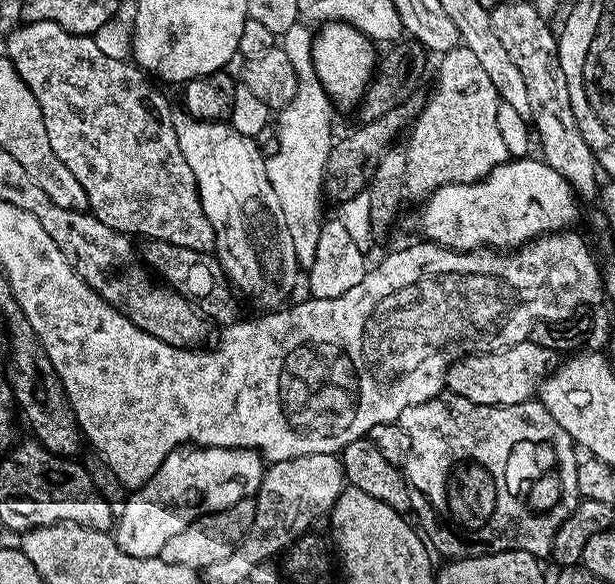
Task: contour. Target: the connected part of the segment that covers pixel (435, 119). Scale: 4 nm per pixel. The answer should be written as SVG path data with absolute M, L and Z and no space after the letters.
M463 45L443 52L439 56L440 68L436 71L436 88L431 88L428 102L410 128L406 139L406 191L409 196L427 197L448 183L474 183L484 179L498 165L509 162L510 156L498 133L498 105L500 95L490 82L490 76L482 70L478 57Z

